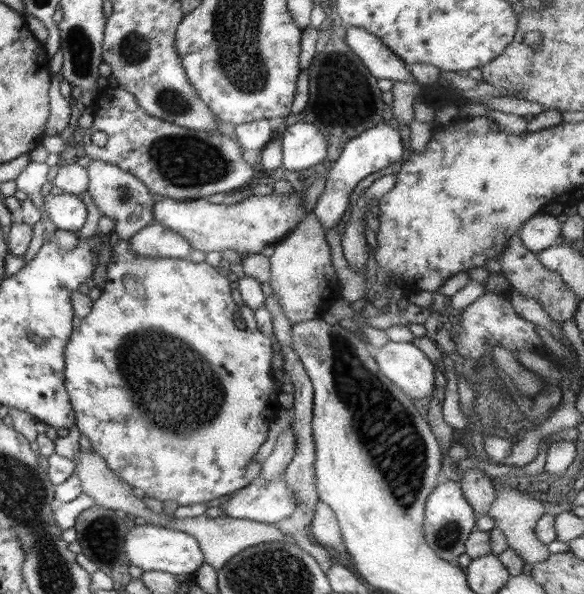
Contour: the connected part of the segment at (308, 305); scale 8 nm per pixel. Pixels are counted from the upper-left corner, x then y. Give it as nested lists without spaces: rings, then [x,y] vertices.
[[[313,211],[303,216],[303,220],[285,238],[273,245],[273,254],[268,259],[268,284],[271,292],[277,294],[275,298],[279,300],[283,316],[291,324],[326,317],[329,306],[341,297],[337,275],[331,264],[329,245]]]

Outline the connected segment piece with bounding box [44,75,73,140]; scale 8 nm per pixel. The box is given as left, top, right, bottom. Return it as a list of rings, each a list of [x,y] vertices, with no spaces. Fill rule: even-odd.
[[[51,75],[49,91],[49,116],[45,122],[45,140],[58,136],[59,132],[68,125],[69,116],[72,112],[71,99],[65,99],[59,93],[58,76]]]

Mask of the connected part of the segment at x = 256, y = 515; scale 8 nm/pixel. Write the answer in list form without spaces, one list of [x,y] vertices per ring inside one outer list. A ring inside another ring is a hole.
[[[282,475],[269,481],[261,478],[252,480],[232,492],[230,498],[218,506],[223,511],[223,517],[271,525],[288,518],[295,507],[293,493],[287,489]]]

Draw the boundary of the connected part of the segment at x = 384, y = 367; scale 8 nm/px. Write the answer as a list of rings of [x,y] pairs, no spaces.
[[[388,340],[373,358],[379,373],[411,401],[430,398],[434,390],[433,364],[412,342]]]

